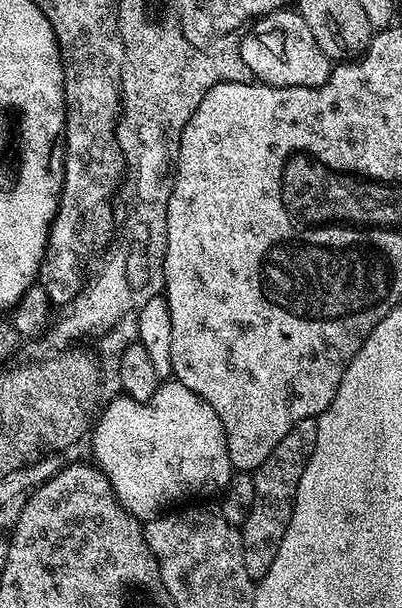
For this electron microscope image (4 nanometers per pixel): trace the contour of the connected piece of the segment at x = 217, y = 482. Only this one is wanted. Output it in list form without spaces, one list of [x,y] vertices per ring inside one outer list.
[[[177,382],[159,383],[156,394],[152,394],[152,398],[146,402],[136,402],[130,396],[118,394],[110,405],[106,404],[99,411],[88,448],[94,451],[93,463],[108,478],[124,510],[128,510],[140,522],[163,515],[171,506],[182,502],[177,500],[185,496],[206,496],[214,491],[217,493],[225,488],[232,475],[224,426],[220,418],[216,418],[216,410],[192,394],[188,386]]]

